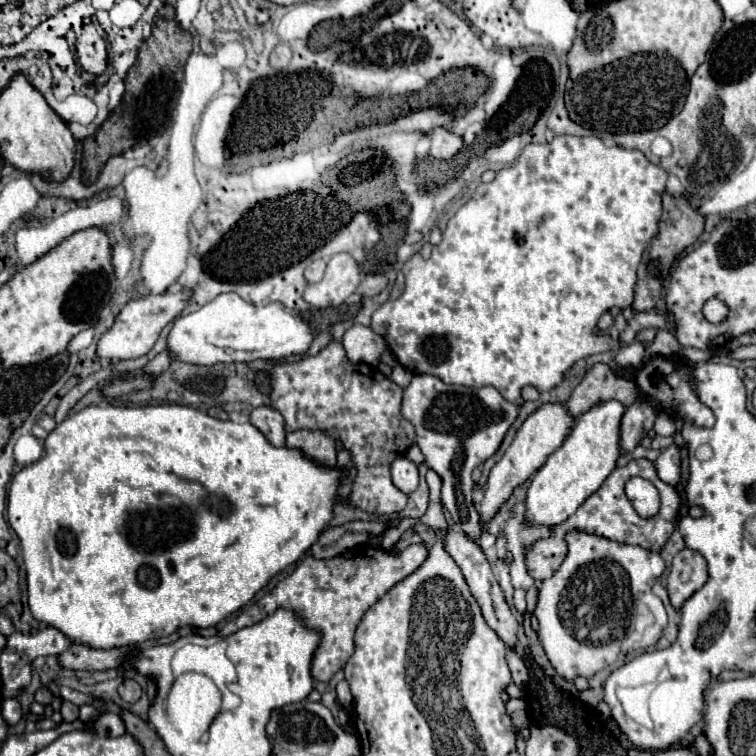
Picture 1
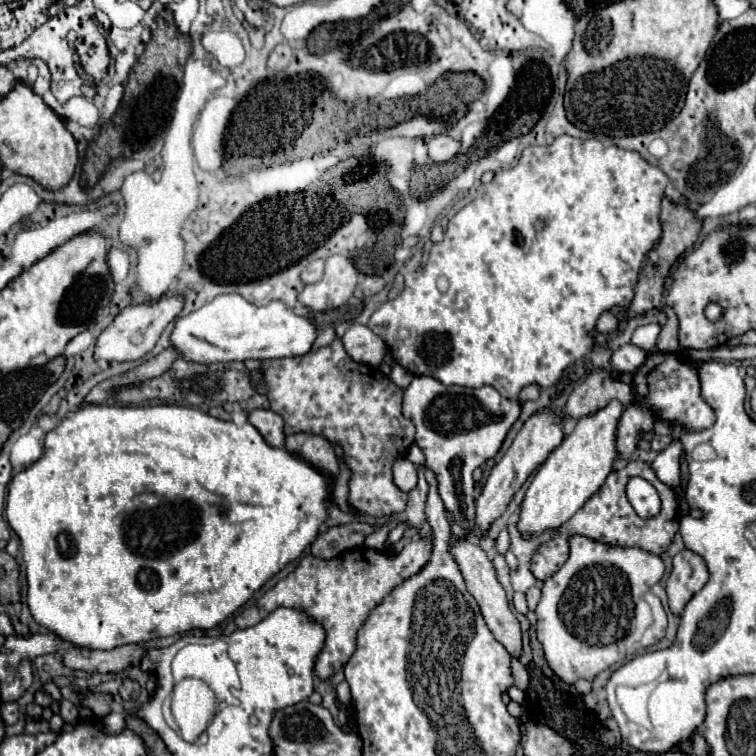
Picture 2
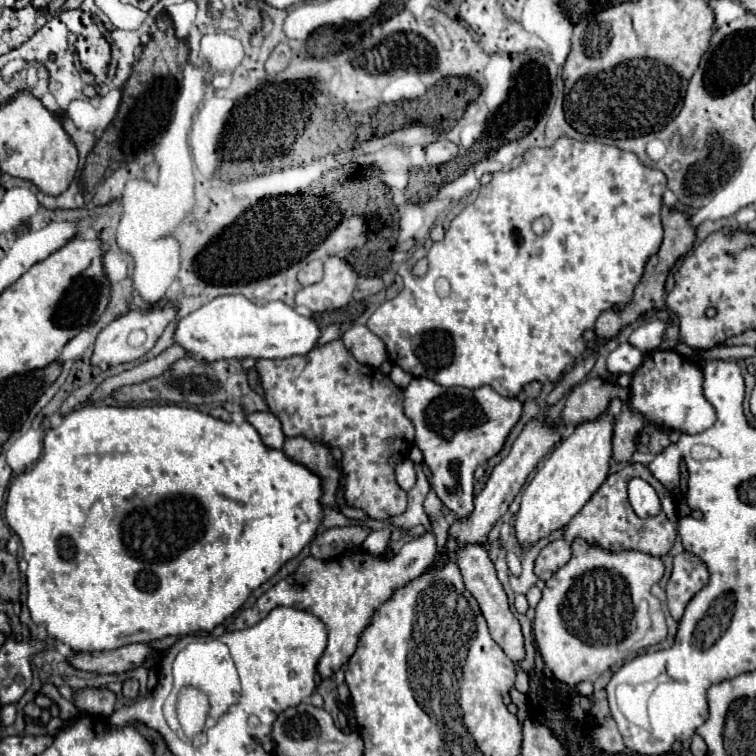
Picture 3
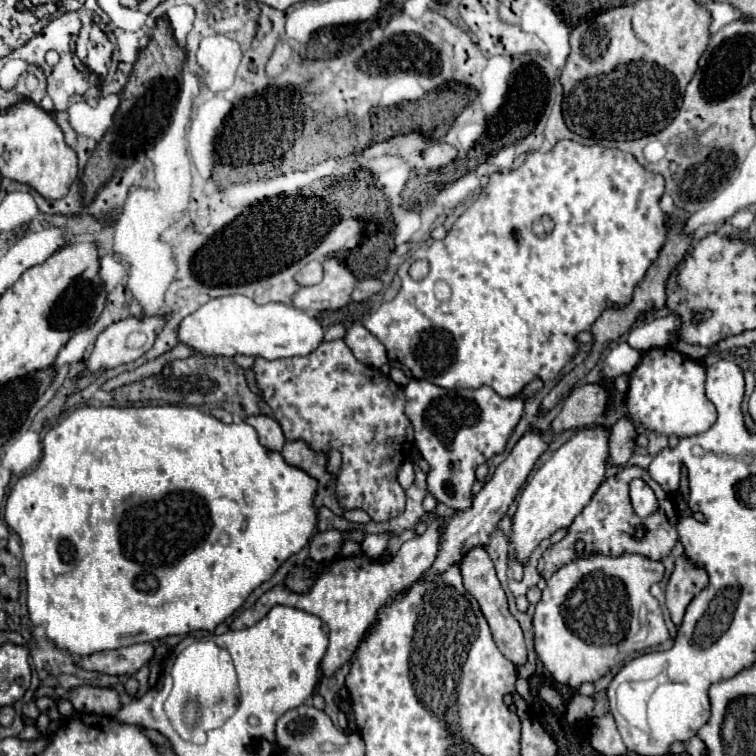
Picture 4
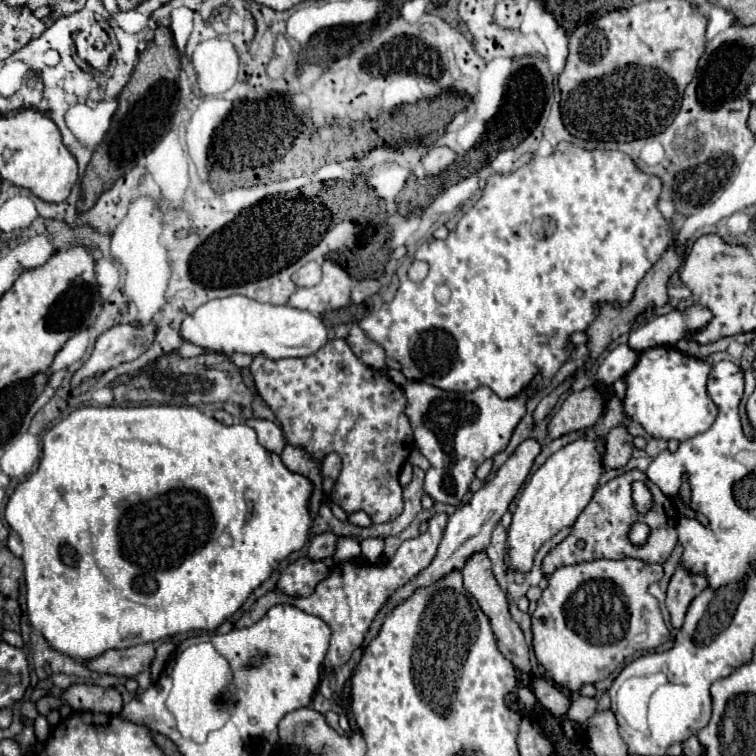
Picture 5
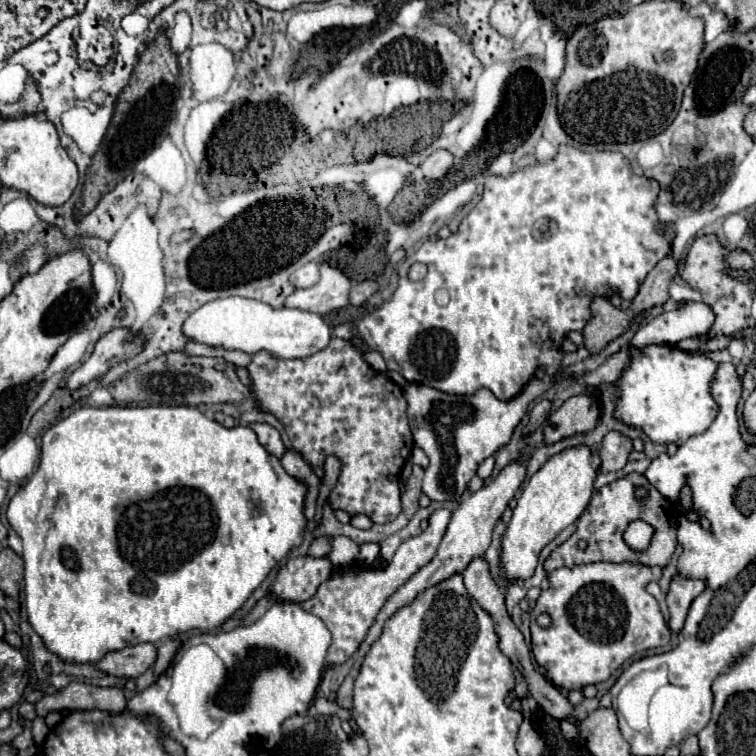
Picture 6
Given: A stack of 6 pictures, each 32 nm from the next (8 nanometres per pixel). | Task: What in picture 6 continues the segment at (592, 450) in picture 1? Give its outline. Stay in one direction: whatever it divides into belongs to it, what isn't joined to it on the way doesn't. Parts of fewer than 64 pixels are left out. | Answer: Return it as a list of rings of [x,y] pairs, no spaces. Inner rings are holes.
[[[588,446],[568,448],[562,454],[552,456],[526,484],[512,520],[508,522],[502,534],[502,552],[500,552],[500,576],[506,584],[526,580],[534,576],[538,566],[538,556],[542,548],[552,542],[566,526],[574,524],[576,518],[584,512],[592,498],[592,484],[598,470],[592,466],[592,452]]]

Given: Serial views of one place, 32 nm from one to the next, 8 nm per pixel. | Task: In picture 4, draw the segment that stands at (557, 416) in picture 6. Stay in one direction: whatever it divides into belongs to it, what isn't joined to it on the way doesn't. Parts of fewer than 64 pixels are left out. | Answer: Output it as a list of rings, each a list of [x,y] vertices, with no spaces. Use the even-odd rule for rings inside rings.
[[[586,384],[574,388],[564,400],[560,414],[552,420],[550,430],[558,436],[564,430],[578,430],[592,426],[604,412],[610,400],[610,392],[600,384]]]

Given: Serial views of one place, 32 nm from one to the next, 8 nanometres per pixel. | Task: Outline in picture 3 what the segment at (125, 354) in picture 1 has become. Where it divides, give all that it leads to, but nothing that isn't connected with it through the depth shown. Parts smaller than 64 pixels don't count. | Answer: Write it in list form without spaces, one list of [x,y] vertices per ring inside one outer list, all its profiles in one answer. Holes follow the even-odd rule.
[[[172,304],[154,308],[154,310],[130,310],[128,314],[120,316],[118,320],[108,324],[100,332],[92,358],[90,358],[90,364],[98,366],[100,362],[106,362],[108,366],[116,366],[122,362],[134,362],[134,360],[142,358],[156,344],[156,338],[160,338],[160,334],[164,332],[166,324],[174,318],[174,314],[176,314],[176,306],[172,306]]]

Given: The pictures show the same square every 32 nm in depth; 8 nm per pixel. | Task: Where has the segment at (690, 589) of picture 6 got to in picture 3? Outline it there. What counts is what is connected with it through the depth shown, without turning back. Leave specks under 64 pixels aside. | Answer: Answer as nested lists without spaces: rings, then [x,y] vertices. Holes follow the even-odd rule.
[[[682,552],[674,558],[674,570],[666,584],[666,604],[676,622],[680,622],[684,608],[692,600],[692,596],[700,592],[706,584],[708,570],[696,556]]]

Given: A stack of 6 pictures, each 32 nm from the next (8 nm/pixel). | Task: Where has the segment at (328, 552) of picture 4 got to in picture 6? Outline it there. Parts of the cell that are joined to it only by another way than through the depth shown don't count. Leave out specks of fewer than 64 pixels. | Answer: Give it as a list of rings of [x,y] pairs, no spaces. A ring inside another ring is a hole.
[[[316,538],[310,548],[308,548],[308,556],[314,556],[314,558],[324,558],[330,550],[330,540],[328,538]]]

